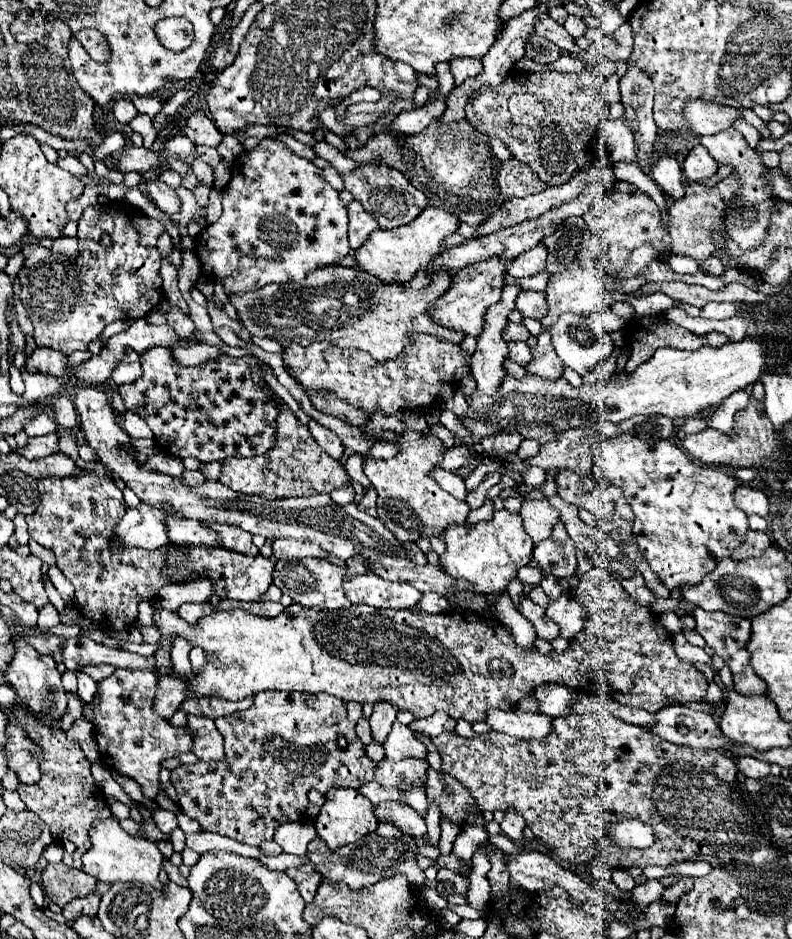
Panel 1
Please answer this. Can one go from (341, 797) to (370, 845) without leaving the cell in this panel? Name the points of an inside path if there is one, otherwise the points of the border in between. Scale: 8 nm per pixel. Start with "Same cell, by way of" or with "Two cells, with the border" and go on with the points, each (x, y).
Two cells, with the border (317, 836), (324, 840), (325, 844), (332, 851), (337, 851), (339, 848), (355, 843), (362, 837), (375, 832), (380, 823)

